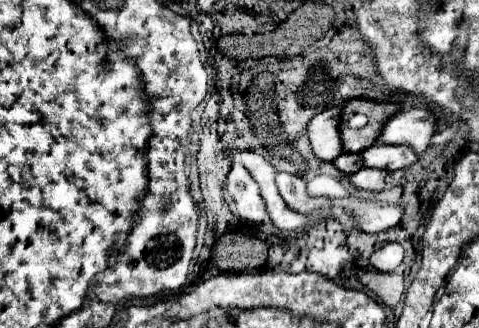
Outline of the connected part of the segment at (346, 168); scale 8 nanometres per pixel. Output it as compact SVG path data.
M341 154L341 156L337 156L337 158L333 160L333 166L335 166L337 170L341 170L343 174L347 174L347 176L349 176L349 174L355 174L357 170L363 168L359 154Z

